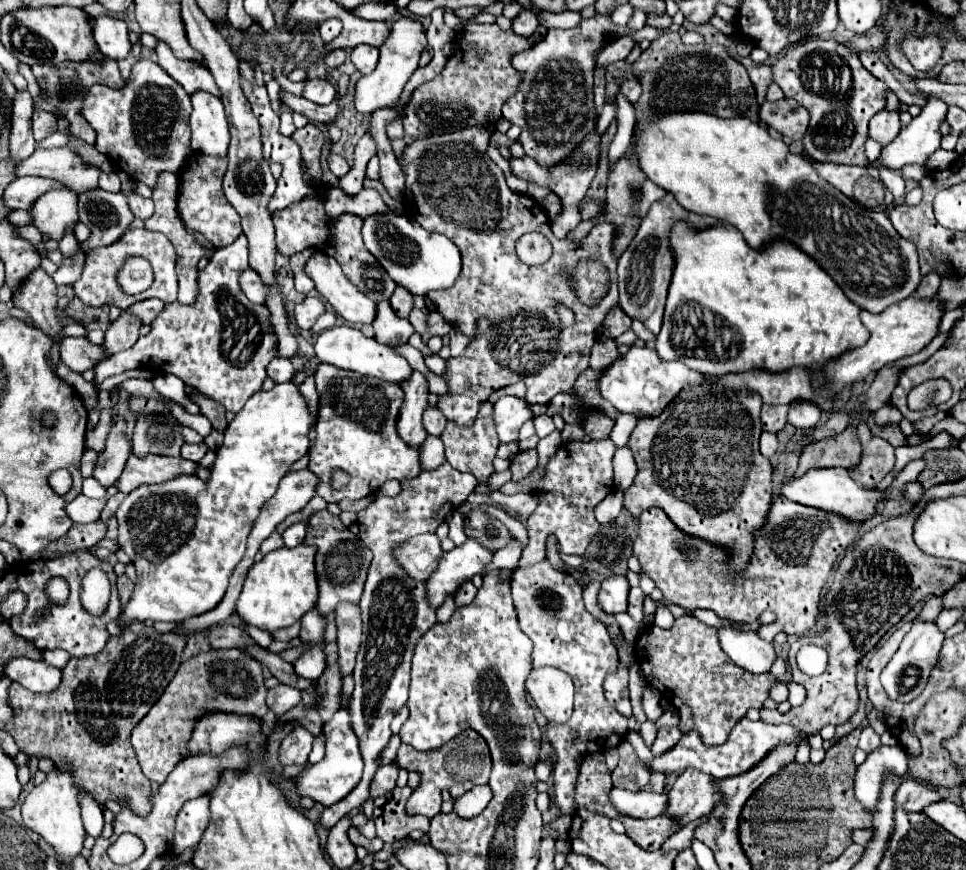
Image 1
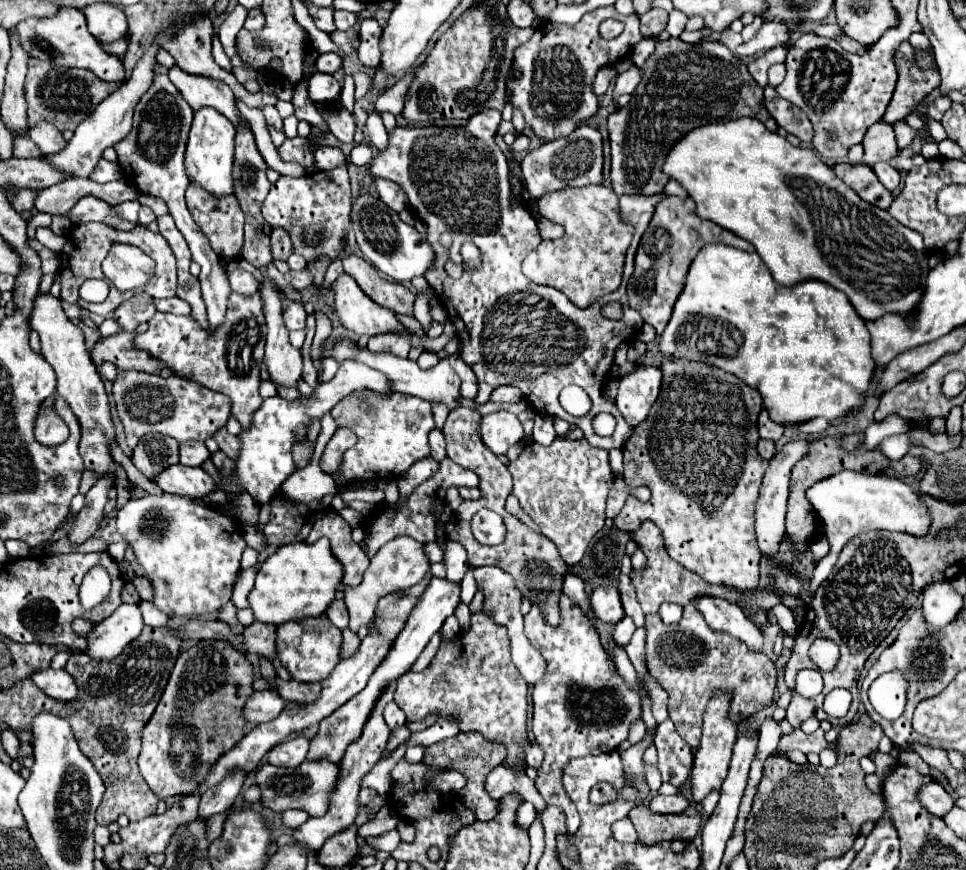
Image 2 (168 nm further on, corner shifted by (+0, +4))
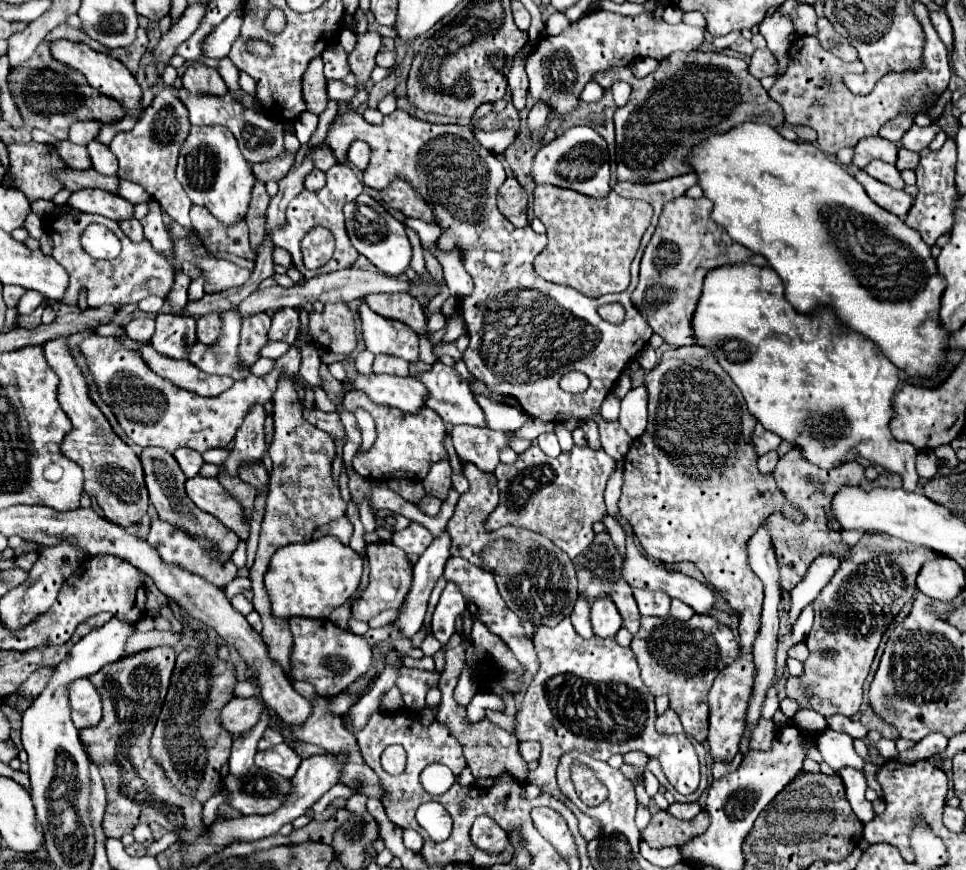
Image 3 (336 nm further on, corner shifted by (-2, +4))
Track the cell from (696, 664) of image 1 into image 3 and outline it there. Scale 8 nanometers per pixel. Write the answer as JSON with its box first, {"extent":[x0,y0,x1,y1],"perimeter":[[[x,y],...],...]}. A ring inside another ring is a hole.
{"extent":[632,614,740,742],"perimeter":[[[694,614],[690,620],[644,616],[640,630],[634,634],[632,652],[642,670],[642,682],[652,696],[668,696],[670,708],[678,714],[684,732],[698,742],[708,734],[708,704],[706,694],[712,680],[740,654],[740,644],[728,626],[718,624],[712,616]]]}

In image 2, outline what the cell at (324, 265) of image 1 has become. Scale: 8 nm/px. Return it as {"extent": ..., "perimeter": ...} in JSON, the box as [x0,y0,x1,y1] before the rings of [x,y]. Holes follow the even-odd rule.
{"extent":[334,274,408,336],"perimeter":[[[342,274],[334,282],[334,306],[344,328],[352,330],[358,336],[376,336],[376,334],[406,334],[408,330],[398,322],[396,314],[374,304],[348,274]]]}

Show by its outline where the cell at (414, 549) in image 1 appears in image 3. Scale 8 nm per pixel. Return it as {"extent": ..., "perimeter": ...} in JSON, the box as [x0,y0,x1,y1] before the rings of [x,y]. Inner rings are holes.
{"extent":[352,542,412,622],"perimeter":[[[378,542],[378,544],[370,544],[366,552],[370,560],[370,580],[362,596],[352,604],[352,616],[360,622],[368,622],[382,610],[398,608],[412,586],[412,564],[402,548],[396,548],[394,544],[388,544],[388,542],[382,542],[382,544]]]}

